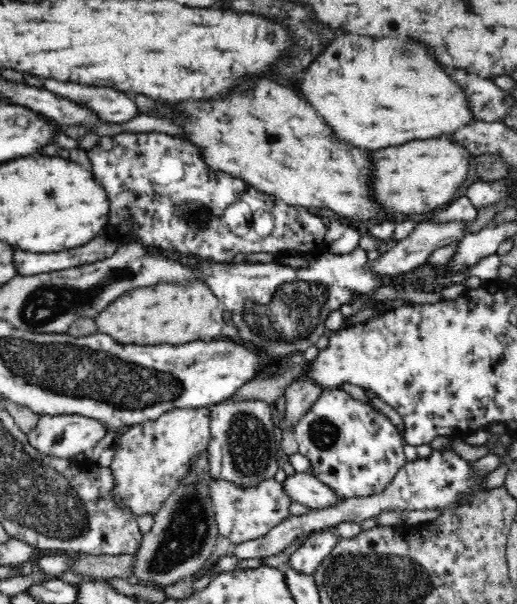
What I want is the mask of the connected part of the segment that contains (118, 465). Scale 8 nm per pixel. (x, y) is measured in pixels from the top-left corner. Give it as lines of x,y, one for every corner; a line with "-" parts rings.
174,408
174,410
162,412
160,418
130,426
130,430
120,438
116,454
114,454
114,462
110,466
112,474
116,474
116,480
118,480
116,494
126,496
126,500
128,500
132,512
136,512
136,516
142,516
142,514
156,516
160,506
174,494
176,488
180,488
178,482
182,480
182,476
186,476
190,472
190,460
194,456
202,454
204,450
208,450
210,438
212,438
210,408

